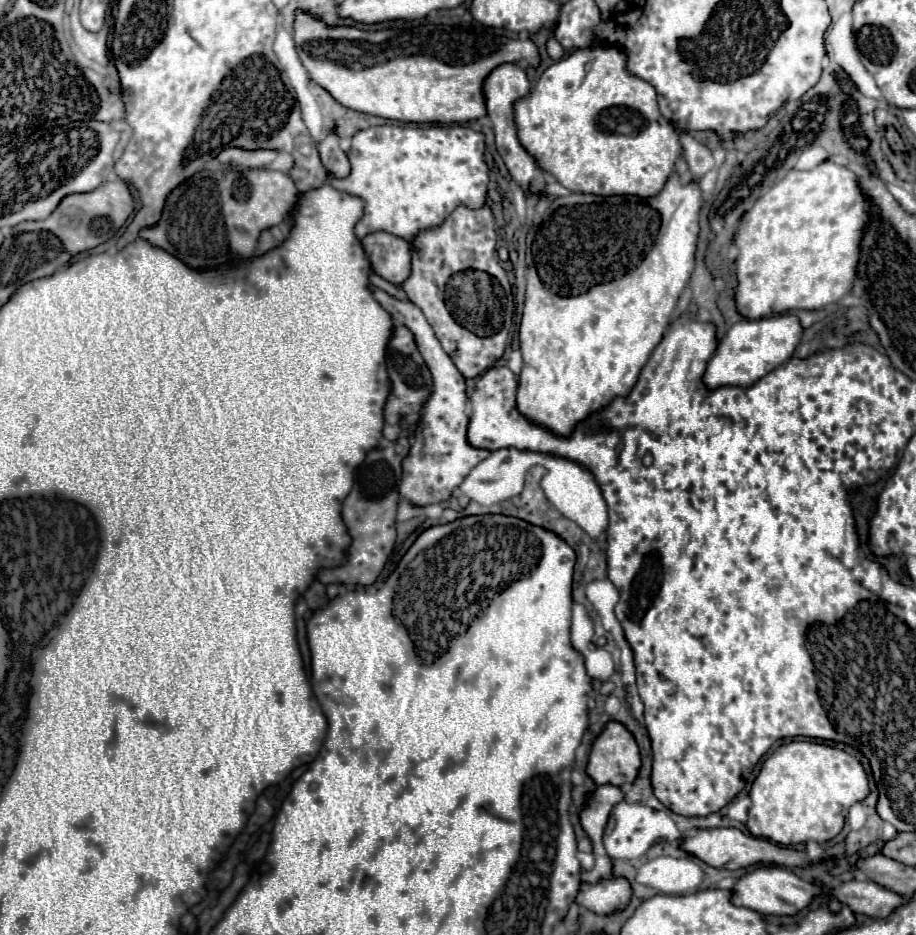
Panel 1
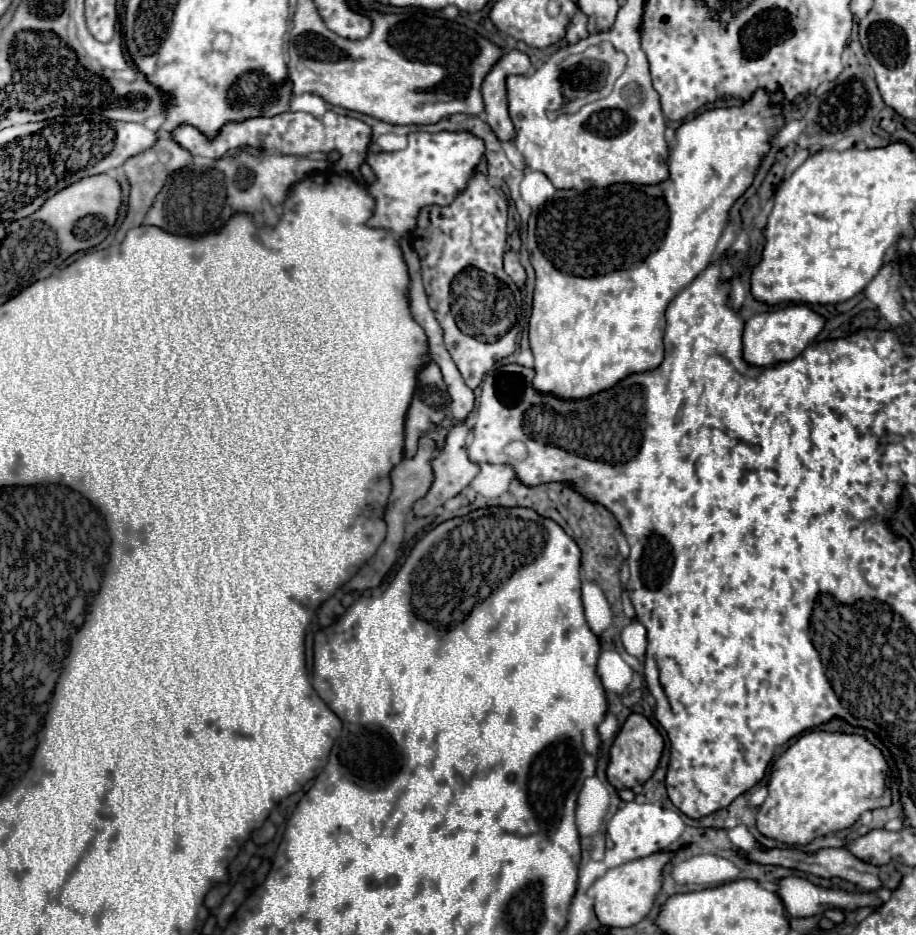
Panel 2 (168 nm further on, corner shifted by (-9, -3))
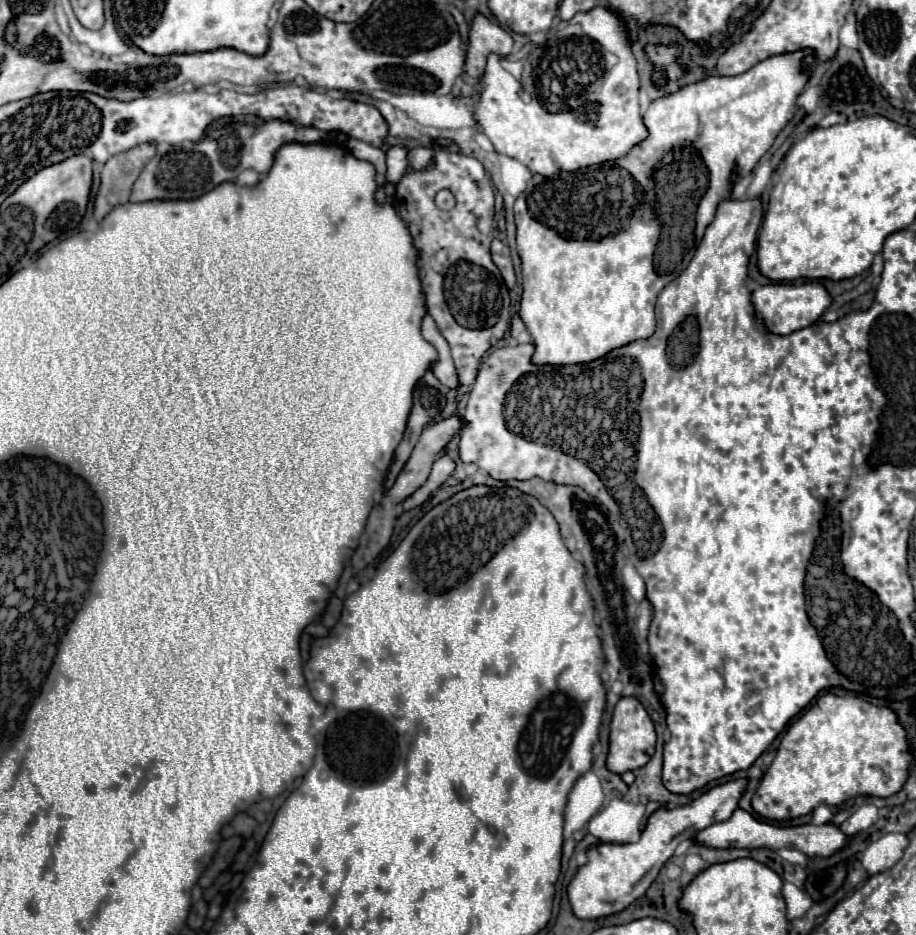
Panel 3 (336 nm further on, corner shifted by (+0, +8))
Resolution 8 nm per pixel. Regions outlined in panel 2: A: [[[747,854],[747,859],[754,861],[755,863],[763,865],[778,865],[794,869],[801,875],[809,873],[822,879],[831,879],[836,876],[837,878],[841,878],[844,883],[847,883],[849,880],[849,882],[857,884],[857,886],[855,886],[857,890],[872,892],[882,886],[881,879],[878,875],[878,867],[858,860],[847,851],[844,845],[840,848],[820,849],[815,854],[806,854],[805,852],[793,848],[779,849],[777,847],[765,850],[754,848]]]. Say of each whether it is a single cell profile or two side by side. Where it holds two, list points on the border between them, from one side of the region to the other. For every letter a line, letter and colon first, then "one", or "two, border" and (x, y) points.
A: one

